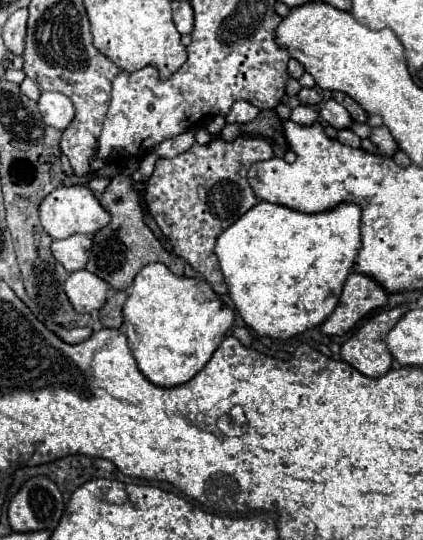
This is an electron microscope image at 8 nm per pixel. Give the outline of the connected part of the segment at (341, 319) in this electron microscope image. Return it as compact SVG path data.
M350 273L340 303L334 313L322 323L322 333L344 335L370 311L380 309L388 303L386 289L372 277L362 273Z

